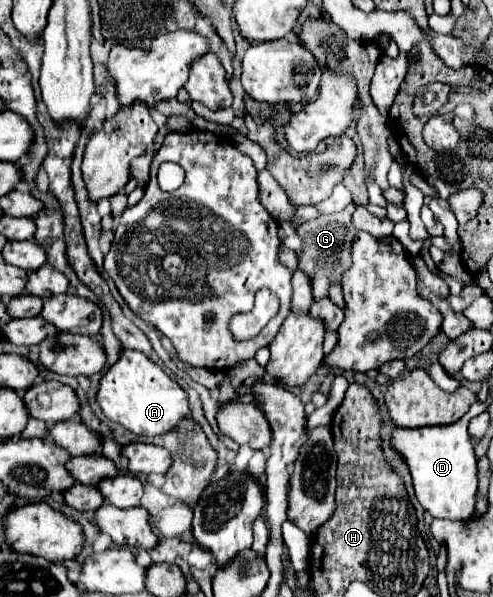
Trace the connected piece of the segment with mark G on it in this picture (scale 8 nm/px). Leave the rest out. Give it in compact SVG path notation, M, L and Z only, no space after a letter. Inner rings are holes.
M350 203L344 211L332 213L332 215L322 215L298 231L298 235L304 239L304 255L298 259L298 267L304 273L308 273L312 279L314 301L328 297L328 285L334 281L340 283L340 275L344 273L344 269L350 263L350 245L356 235L354 227L352 227L354 209L356 209L356 205Z

